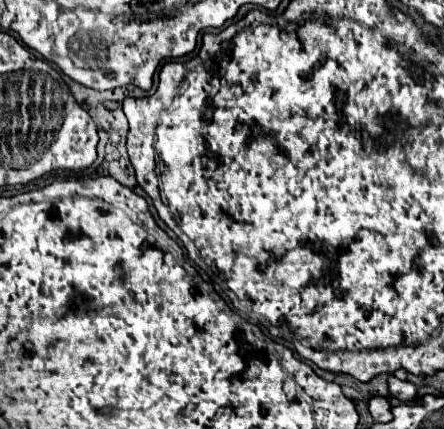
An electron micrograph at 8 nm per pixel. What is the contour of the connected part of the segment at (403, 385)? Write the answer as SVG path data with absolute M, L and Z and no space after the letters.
M389 376L389 392L401 402L417 400L417 386L409 380L399 380L397 376Z

